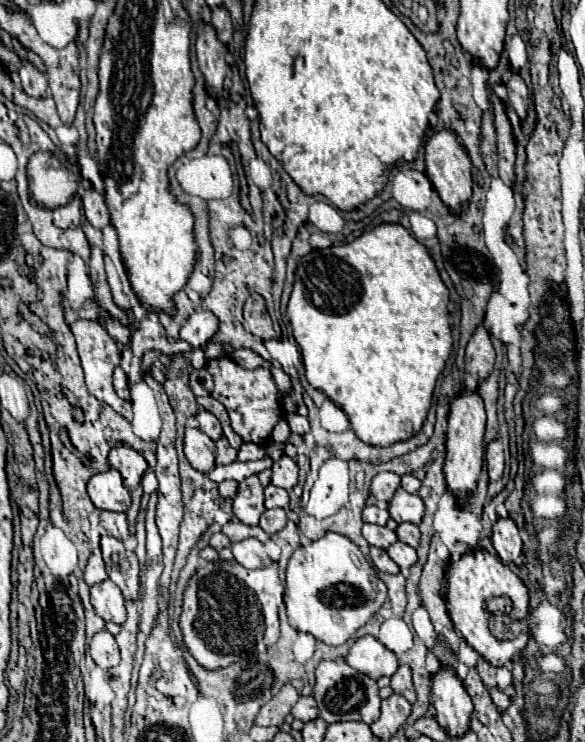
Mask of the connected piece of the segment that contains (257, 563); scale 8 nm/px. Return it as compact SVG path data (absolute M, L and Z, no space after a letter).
M252 537L234 543L232 553L234 553L234 559L246 569L258 569L258 567L272 563L272 559L264 551L264 545Z

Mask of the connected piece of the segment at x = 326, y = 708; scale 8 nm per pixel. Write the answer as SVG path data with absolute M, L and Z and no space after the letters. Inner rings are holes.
M320 661L316 667L316 683L314 683L314 699L318 703L320 717L326 723L338 721L364 721L372 723L380 717L380 695L374 679L354 671L344 661Z

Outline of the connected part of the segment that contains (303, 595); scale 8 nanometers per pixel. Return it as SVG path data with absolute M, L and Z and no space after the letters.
M326 533L322 539L311 541L300 534L300 549L296 549L288 561L286 569L286 595L284 603L288 609L288 623L296 627L298 631L312 633L318 641L326 645L342 645L346 643L366 621L372 619L372 615L382 607L386 601L386 585L378 579L376 571L368 565L362 551L344 535L338 533Z

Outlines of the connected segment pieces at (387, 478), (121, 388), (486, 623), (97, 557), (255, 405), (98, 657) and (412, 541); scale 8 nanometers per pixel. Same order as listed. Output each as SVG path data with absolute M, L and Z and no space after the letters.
M380 473L372 479L372 495L380 501L390 501L400 487L400 475L396 473Z
M116 367L116 369L114 369L114 389L116 389L116 393L118 393L122 399L128 399L128 397L130 397L128 377L126 377L126 373L122 371L122 367Z
M480 549L462 555L458 563L450 565L446 607L454 623L454 629L460 631L466 643L494 667L512 661L512 657L520 653L528 643L526 633L512 633L510 629L512 621L524 619L528 615L528 587L494 553Z
M96 549L96 551L92 551L92 555L90 555L90 559L88 559L88 565L86 565L86 569L84 569L84 581L86 581L88 585L96 585L96 583L104 581L106 577L108 577L108 575L106 575L106 571L104 571L102 553L100 553L100 549Z
M230 357L210 359L206 369L214 377L212 397L224 403L224 407L228 409L232 429L244 439L244 443L256 443L256 445L266 443L272 433L272 427L276 425L276 421L280 421L280 413L282 413L282 407L278 401L280 399L278 389L270 371L266 367L256 367L252 371L242 369Z
M100 631L92 637L90 655L92 655L94 663L102 669L110 669L120 663L120 651L116 645L116 639L108 631Z
M400 523L396 529L396 535L402 543L406 543L410 547L418 547L418 543L420 543L420 529L414 523Z

